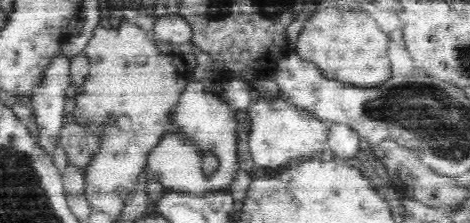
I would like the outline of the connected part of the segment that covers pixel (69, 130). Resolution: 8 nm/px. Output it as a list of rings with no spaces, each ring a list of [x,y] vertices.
[[[65,123],[60,131],[60,143],[65,150],[67,163],[85,168],[99,149],[101,135],[94,125],[83,127],[77,123]]]

